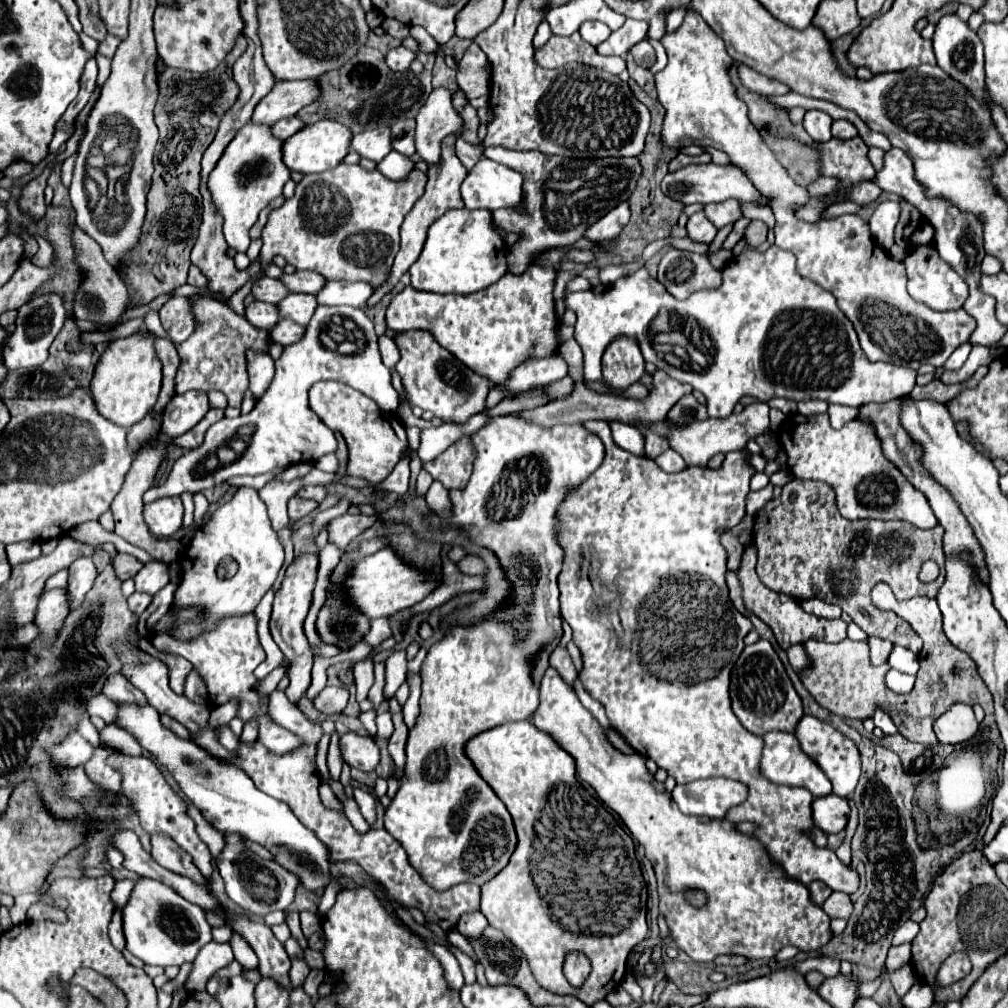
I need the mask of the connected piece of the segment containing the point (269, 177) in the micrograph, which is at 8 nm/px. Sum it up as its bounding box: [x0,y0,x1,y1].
[208,121,290,251]

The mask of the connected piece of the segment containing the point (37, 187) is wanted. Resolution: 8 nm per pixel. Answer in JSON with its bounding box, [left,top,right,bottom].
[20,91,98,219]

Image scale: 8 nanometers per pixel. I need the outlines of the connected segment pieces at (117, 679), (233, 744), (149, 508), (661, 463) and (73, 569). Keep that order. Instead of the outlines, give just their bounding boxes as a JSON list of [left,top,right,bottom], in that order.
[[104,675,148,705],[216,725,240,751],[144,497,182,537],[655,449,686,473],[68,557,98,607]]

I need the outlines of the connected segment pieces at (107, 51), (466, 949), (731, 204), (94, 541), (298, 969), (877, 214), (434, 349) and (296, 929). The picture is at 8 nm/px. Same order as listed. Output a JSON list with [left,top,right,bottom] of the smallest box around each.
[[98,33,120,58],[446,929,476,959],[704,199,742,230],[66,521,118,551],[290,957,310,987],[870,201,900,249],[394,331,492,425],[285,912,308,950]]

